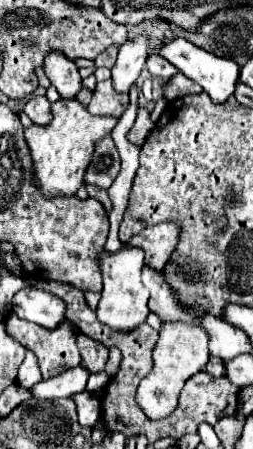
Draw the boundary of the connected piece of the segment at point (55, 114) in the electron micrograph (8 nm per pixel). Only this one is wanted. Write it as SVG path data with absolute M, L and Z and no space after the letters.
M58 100L52 104L52 122L46 126L32 124L24 130L26 144L32 154L32 172L34 184L42 190L44 198L56 196L74 196L76 190L84 184L84 170L92 160L92 146L96 140L108 136L118 120L92 116L76 100Z

